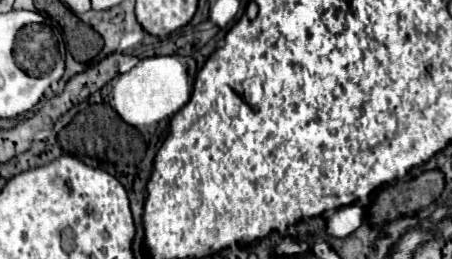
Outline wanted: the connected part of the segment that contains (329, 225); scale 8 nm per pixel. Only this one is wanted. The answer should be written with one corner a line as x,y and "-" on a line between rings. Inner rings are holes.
350,205
342,209
334,209
326,215
326,231
334,237
346,237
356,231
364,223
364,207
-
362,219
362,221
360,221

